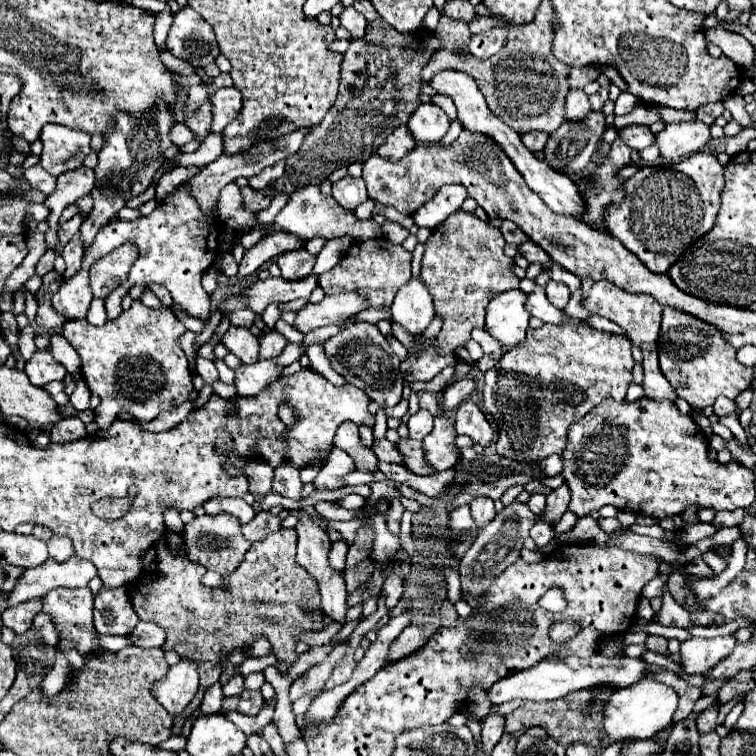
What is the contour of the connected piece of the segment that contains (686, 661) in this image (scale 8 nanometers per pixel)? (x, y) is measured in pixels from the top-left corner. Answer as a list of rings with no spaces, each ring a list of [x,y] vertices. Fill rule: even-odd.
[[[733,636],[723,638],[689,638],[681,642],[683,668],[687,674],[707,674],[735,648]]]

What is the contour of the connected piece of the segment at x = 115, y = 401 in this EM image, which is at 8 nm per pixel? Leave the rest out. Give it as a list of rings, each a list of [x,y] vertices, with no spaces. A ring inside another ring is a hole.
[[[135,300],[133,306],[119,318],[107,320],[103,326],[93,326],[87,320],[69,320],[63,326],[63,336],[73,344],[83,360],[83,380],[87,382],[89,390],[101,398],[101,404],[95,408],[95,422],[101,430],[107,430],[117,420],[121,410],[129,412],[139,422],[151,422],[159,412],[171,410],[189,398],[193,392],[193,374],[179,344],[179,338],[185,332],[185,324],[171,310],[151,310],[139,300]]]

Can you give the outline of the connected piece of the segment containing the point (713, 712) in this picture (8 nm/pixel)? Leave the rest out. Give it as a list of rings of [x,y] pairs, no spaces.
[[[717,702],[711,704],[703,714],[699,714],[697,728],[699,728],[701,734],[707,734],[707,732],[715,730],[715,726],[717,726],[717,714],[719,714],[719,704]]]

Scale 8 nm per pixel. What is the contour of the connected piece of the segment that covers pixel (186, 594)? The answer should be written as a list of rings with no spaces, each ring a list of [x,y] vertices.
[[[167,528],[167,532],[154,546],[160,570],[159,578],[133,582],[127,588],[131,604],[137,610],[139,620],[155,622],[161,628],[165,628],[167,648],[177,650],[179,656],[183,656],[185,660],[197,660],[203,688],[209,688],[213,682],[217,682],[217,678],[220,678],[221,654],[223,652],[231,652],[233,648],[249,646],[251,640],[255,640],[259,634],[269,638],[269,642],[273,646],[273,654],[277,656],[277,660],[293,664],[297,660],[293,636],[297,636],[303,630],[321,630],[323,628],[319,616],[309,618],[301,612],[303,606],[321,610],[321,596],[319,596],[317,582],[311,580],[311,576],[295,562],[295,540],[297,540],[295,530],[283,530],[281,528],[273,534],[269,534],[265,540],[251,544],[251,548],[245,554],[243,564],[229,576],[231,590],[221,590],[221,588],[209,588],[209,586],[201,584],[201,578],[206,573],[206,569],[191,560],[187,560],[185,548],[181,546],[183,538]]]

